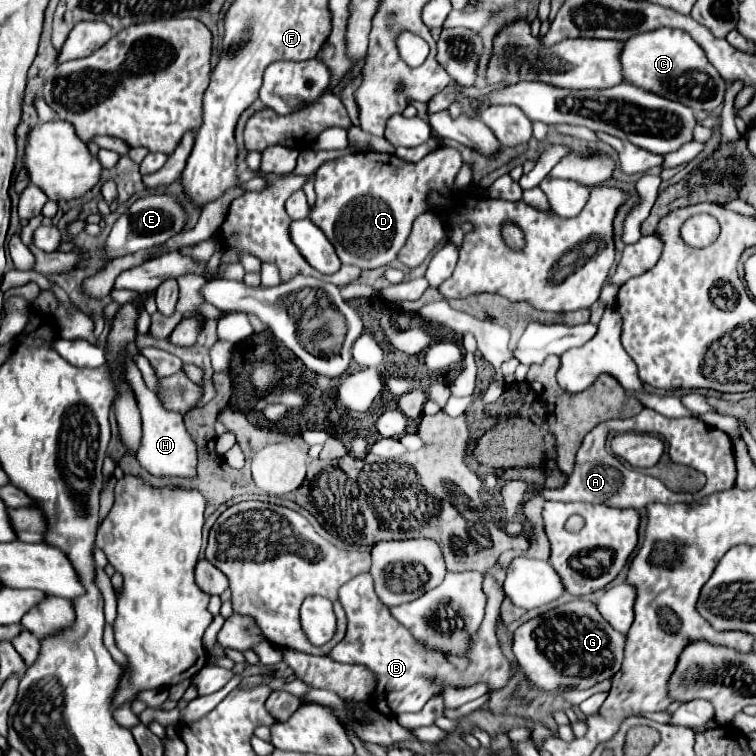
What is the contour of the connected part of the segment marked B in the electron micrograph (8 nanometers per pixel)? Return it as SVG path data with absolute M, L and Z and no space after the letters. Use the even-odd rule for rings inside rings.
M368 573L354 577L346 585L340 587L340 603L346 611L348 617L348 629L346 637L330 651L330 659L338 663L360 663L366 665L374 675L376 675L376 691L372 695L372 705L384 713L384 715L400 715L400 713L418 713L426 705L426 701L440 693L442 683L450 683L454 687L468 687L474 683L488 683L490 691L502 689L502 685L508 683L510 679L510 663L502 655L498 641L496 641L496 617L500 613L500 605L504 601L504 589L496 581L494 575L486 575L484 579L484 591L488 595L488 605L486 605L486 617L480 625L478 635L474 637L466 659L456 657L448 659L440 653L430 653L422 647L422 643L414 641L410 631L394 617L390 617L390 611L382 601L378 599L374 591L374 581ZM428 677L436 677L436 683L430 683Z

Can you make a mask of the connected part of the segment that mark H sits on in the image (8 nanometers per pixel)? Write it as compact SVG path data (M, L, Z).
M130 343L126 351L128 351L128 375L126 377L132 385L136 401L138 401L138 409L140 409L140 415L142 415L142 433L144 433L142 445L136 453L138 463L154 477L172 475L172 477L182 477L182 479L194 479L196 477L196 459L198 459L196 457L196 445L184 429L182 415L174 413L174 411L166 411L162 407L162 403L158 401L158 397L150 389L146 389L142 375L134 369L134 361L132 361L132 355L138 353L136 345Z

